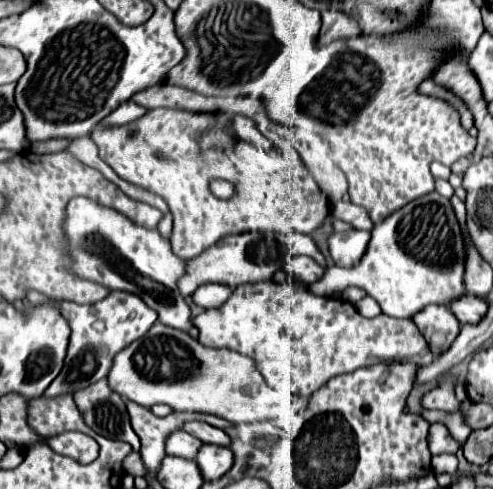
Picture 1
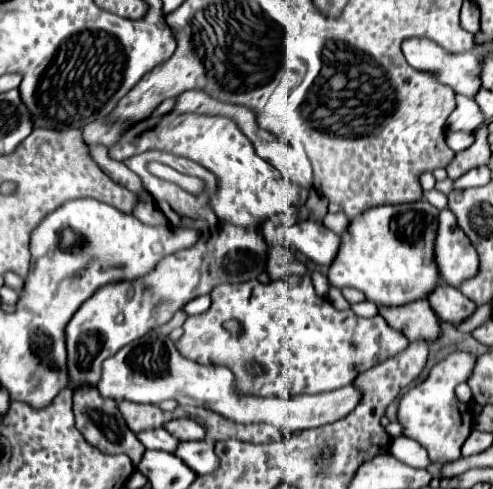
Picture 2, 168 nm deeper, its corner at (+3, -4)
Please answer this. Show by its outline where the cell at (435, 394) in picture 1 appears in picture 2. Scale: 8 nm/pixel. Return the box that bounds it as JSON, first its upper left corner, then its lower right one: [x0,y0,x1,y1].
[397,352,475,462]

